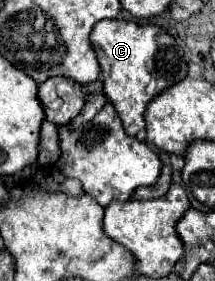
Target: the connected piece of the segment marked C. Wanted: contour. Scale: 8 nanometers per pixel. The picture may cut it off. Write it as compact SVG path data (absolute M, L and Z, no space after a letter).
M125 19L99 21L93 27L89 41L101 65L105 95L109 95L127 135L137 135L143 129L143 113L147 103L163 89L187 77L183 45L179 45L159 25L137 25L135 21Z

